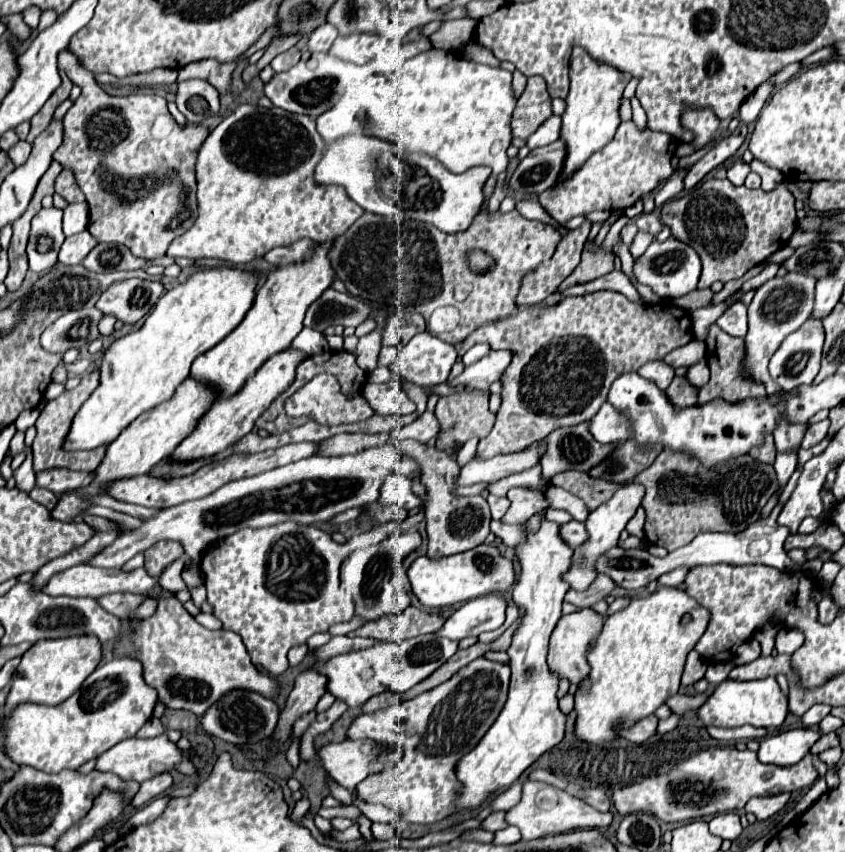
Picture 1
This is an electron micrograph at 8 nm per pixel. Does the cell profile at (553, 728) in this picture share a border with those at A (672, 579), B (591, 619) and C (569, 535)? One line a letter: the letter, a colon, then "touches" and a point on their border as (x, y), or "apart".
A: apart
B: touches (548, 649)
C: touches (563, 538)

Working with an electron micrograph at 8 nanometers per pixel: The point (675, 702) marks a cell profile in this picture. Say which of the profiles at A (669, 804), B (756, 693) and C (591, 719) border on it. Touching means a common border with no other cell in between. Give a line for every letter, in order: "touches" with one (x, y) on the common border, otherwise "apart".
A: apart
B: touches (707, 699)
C: touches (670, 697)

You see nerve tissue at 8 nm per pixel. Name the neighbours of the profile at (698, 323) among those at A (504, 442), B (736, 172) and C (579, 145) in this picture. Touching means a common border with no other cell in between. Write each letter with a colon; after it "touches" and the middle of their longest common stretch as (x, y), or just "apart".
A: touches (691, 326)
B: apart
C: apart

